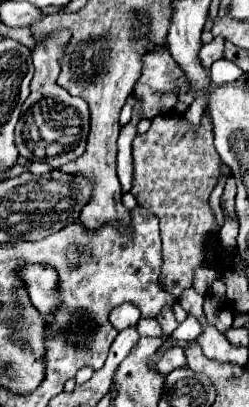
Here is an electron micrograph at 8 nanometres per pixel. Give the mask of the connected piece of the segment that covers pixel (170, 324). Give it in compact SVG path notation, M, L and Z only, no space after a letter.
M165 307L162 309L162 312L156 317L157 321L162 327L163 337L169 337L172 335L172 332L179 326L179 323L176 321L171 307Z

